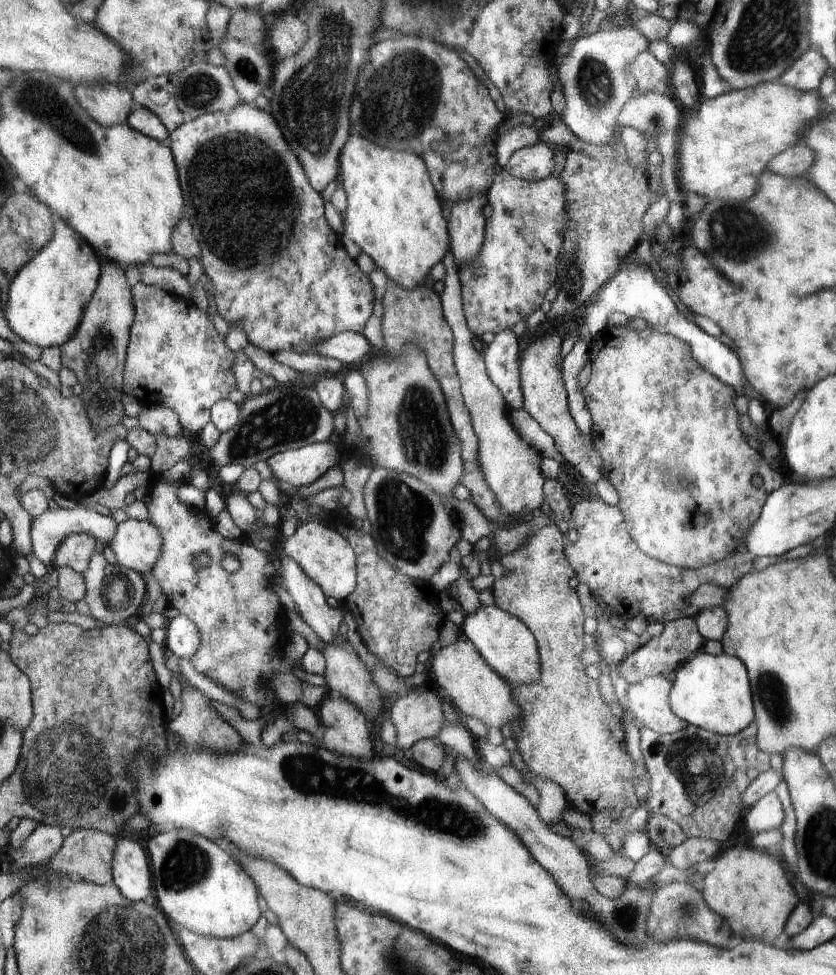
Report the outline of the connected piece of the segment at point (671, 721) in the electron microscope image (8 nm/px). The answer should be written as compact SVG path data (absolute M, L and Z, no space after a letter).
M662 674L646 677L629 685L623 706L637 719L638 725L649 726L661 735L671 735L689 725L672 712L669 703L671 690L671 677Z

